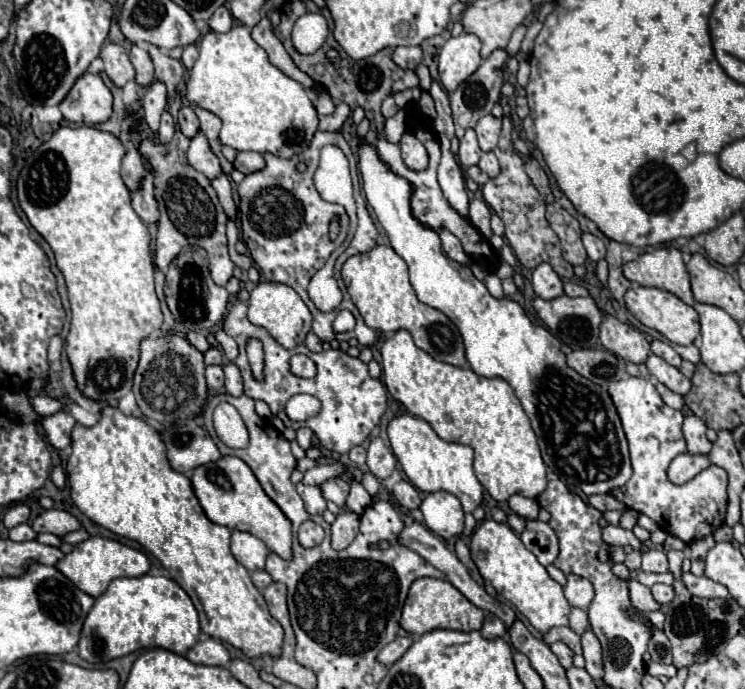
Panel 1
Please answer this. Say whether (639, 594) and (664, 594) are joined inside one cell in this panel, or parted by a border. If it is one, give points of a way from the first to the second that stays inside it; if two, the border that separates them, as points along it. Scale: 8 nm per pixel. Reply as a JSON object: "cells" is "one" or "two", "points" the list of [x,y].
{"cells":"two","points":[[651,587],[651,591],[654,595],[654,598],[662,606]]}

